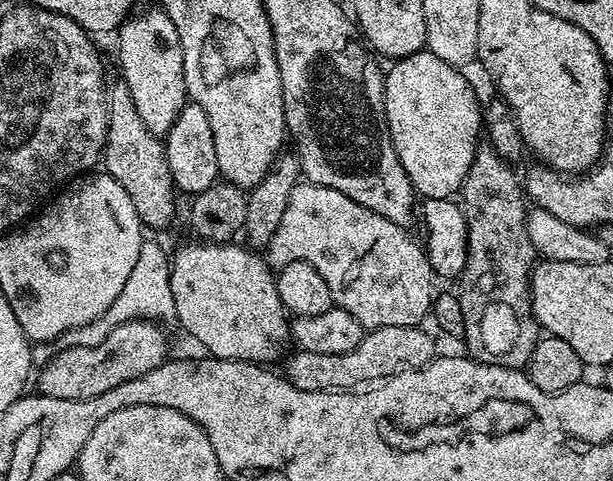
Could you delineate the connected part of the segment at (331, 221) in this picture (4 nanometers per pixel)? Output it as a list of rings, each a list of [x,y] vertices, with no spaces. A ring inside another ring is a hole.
[[[298,183],[293,187],[292,194],[289,195],[288,206],[285,208],[285,215],[281,218],[280,226],[277,227],[270,245],[265,249],[265,260],[271,266],[272,270],[275,271],[282,269],[283,266],[294,261],[304,261],[313,267],[317,267],[317,272],[321,274],[321,279],[325,279],[325,283],[329,283],[329,291],[333,295],[335,305],[338,308],[349,311],[349,315],[353,315],[353,319],[357,319],[357,323],[361,323],[364,330],[370,331],[372,329],[380,329],[381,327],[418,326],[420,323],[423,323],[426,317],[428,320],[429,314],[433,309],[433,292],[431,293],[433,274],[429,267],[426,248],[420,242],[418,245],[407,232],[408,230],[404,226],[393,223],[381,215],[377,215],[377,211],[369,211],[369,207],[361,207],[361,203],[353,203],[353,199],[349,199],[349,195],[341,195],[341,191],[333,191],[333,187]]]

